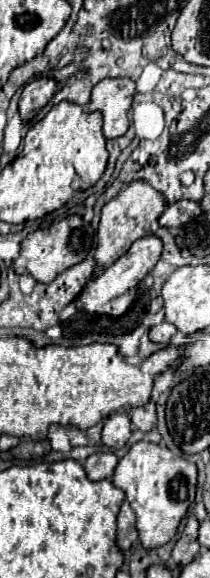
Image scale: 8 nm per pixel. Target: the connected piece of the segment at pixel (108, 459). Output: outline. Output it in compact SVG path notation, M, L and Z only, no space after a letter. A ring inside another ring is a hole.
M100 451L94 453L86 459L84 463L84 471L88 475L90 481L100 481L100 479L110 479L114 473L114 467L118 463L118 457L110 451Z

